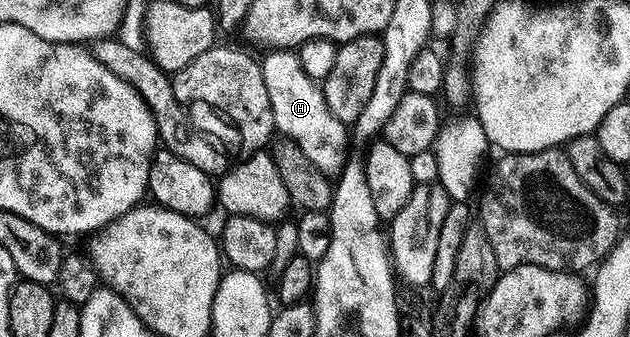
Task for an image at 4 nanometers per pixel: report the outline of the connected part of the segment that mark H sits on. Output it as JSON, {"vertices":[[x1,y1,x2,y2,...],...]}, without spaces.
{"vertices":[[267,53,261,59,263,78,266,91,269,93,270,109,273,111,276,130,282,135,298,143,301,151,312,160,313,165,322,173,333,177,341,173,347,162,345,151,349,148,349,131,346,124,336,119,324,101,322,88,305,75,301,67,298,54,295,53]]}

